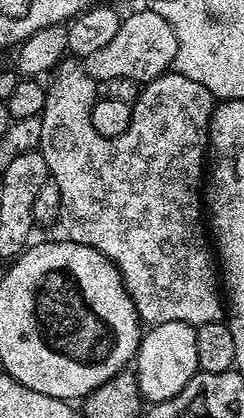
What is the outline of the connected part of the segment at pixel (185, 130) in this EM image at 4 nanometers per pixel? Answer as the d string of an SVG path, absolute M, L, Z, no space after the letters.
M74 56L64 57L67 66L60 62L55 65L50 78L55 82L55 98L51 98L51 106L44 104L41 115L41 140L38 149L45 156L45 164L51 173L50 181L61 188L61 212L59 213L58 225L68 239L77 244L85 244L97 252L101 252L110 262L115 263L119 269L119 275L123 277L123 284L127 287L127 295L135 305L139 313L140 323L156 326L166 322L184 322L190 326L200 326L206 322L217 322L224 317L225 302L221 297L221 286L217 281L217 266L213 261L213 250L209 245L208 235L205 233L205 222L201 217L201 194L199 198L199 184L201 174L205 172L205 161L209 148L211 116L215 107L215 99L204 85L185 77L183 74L168 71L153 81L146 83L139 92L138 97L132 103L129 128L120 136L104 138L97 132L93 132L91 123L91 105L97 97L96 91L91 91L95 81L87 74L86 65Z

